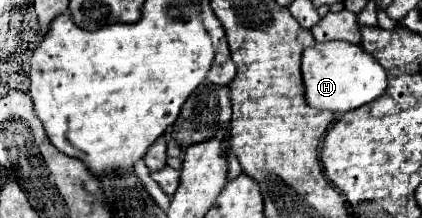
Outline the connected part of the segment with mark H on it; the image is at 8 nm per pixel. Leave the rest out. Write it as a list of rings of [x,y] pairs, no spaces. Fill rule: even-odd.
[[[347,41],[317,43],[315,47],[307,47],[303,51],[301,73],[307,105],[315,109],[329,109],[335,115],[343,115],[369,101],[375,101],[385,93],[387,87],[387,73],[383,67],[359,45]]]

